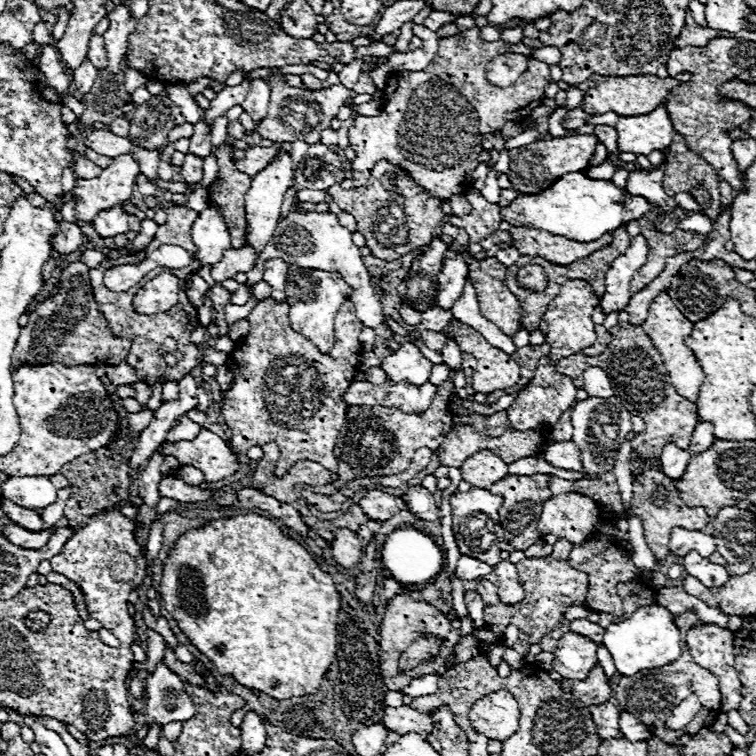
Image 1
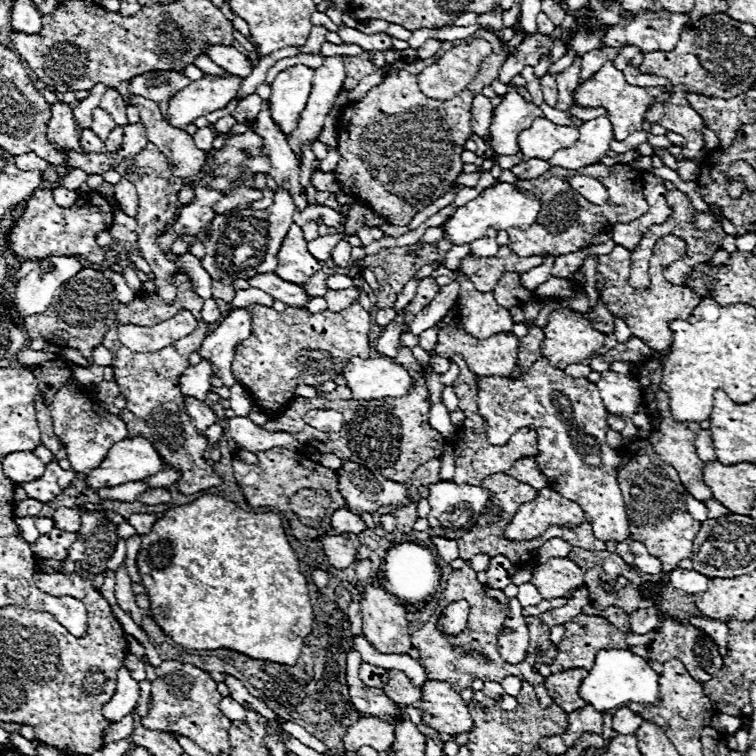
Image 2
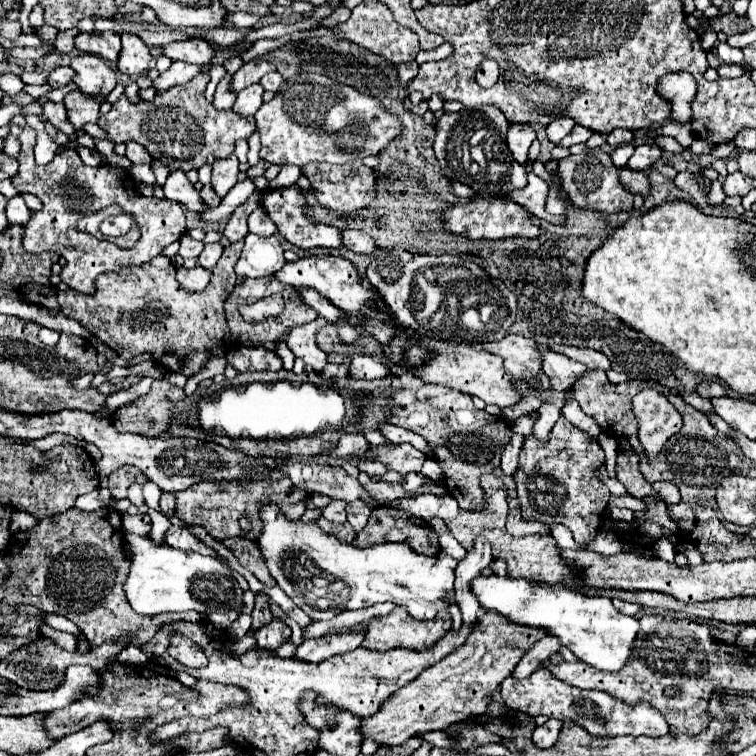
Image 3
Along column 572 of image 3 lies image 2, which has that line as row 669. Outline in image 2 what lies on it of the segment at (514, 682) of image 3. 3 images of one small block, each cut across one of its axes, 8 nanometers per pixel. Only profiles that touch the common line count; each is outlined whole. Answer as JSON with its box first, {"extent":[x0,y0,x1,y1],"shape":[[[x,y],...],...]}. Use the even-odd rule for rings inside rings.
{"extent":[648,616,724,682],"shape":[[[670,616],[664,620],[664,624],[660,628],[660,634],[648,644],[648,656],[652,660],[658,660],[658,662],[666,662],[670,658],[678,658],[686,666],[688,674],[694,680],[698,680],[698,682],[708,682],[724,666],[724,660],[720,656],[718,646],[714,644],[714,640],[704,630],[698,630],[692,624],[674,622]]]}

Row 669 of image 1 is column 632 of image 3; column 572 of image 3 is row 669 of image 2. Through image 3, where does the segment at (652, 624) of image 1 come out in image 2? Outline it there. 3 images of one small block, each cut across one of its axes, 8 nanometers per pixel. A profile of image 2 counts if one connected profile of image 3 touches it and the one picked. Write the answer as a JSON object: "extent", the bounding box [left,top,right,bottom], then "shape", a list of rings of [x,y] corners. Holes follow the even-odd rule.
{"extent":[578,648,660,710],"shape":[[[610,648],[610,650],[598,650],[594,668],[588,672],[588,676],[582,680],[578,694],[586,698],[588,704],[592,704],[596,710],[612,710],[618,706],[624,706],[628,702],[638,704],[654,704],[658,700],[660,690],[660,674],[656,674],[650,664],[634,654],[630,648]]]}

